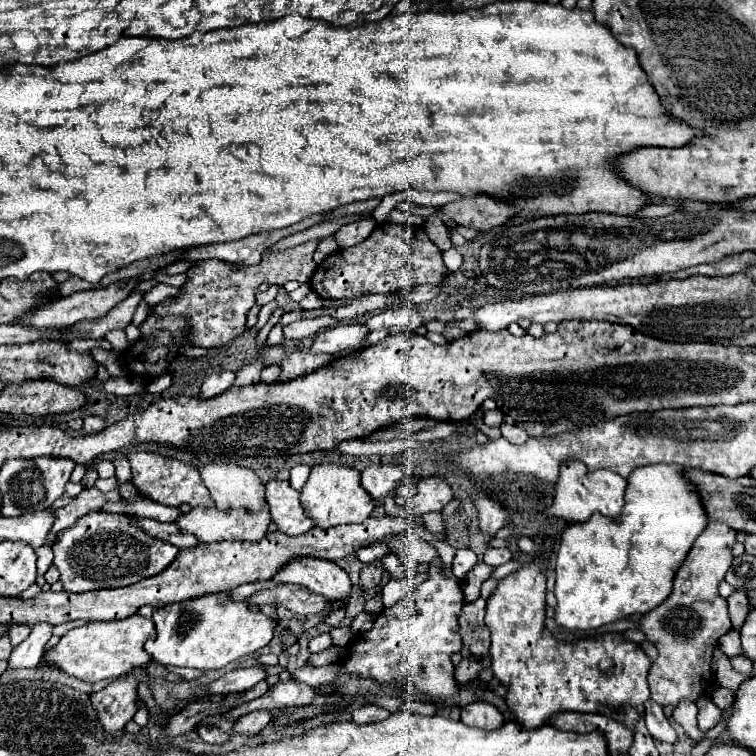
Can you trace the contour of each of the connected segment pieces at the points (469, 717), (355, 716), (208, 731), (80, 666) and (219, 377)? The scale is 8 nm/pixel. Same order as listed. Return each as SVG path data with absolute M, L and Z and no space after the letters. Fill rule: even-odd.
M482 700L462 706L460 720L466 726L484 728L484 730L496 730L496 728L500 728L504 724L502 712L494 704L488 704L488 702L482 702Z
M366 704L366 706L360 706L352 712L352 720L356 724L372 724L372 722L382 722L390 716L390 712L378 704Z
M200 724L196 730L198 730L198 736L204 742L210 742L210 744L222 744L222 742L228 740L228 734L222 732L218 726L204 726L204 724Z
M138 614L112 622L90 622L86 626L72 628L60 638L60 642L54 648L46 650L40 668L56 666L60 672L76 676L84 682L114 680L134 666L148 664L150 654L144 650L144 642L148 638L154 638L154 622Z
M234 372L212 374L212 376L208 376L208 378L204 380L198 398L212 398L212 396L218 396L218 394L226 392L232 384L234 384Z

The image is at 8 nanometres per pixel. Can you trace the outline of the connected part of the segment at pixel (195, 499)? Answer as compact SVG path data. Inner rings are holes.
M130 452L128 460L132 467L132 484L145 498L172 507L179 507L184 502L190 506L214 506L214 502L210 500L208 488L202 484L200 472L194 466L188 466L174 458L164 458L152 452Z

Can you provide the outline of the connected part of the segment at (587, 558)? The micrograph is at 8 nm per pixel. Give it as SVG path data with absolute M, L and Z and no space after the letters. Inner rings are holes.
M642 466L636 468L630 476L628 476L628 488L626 488L626 506L622 510L622 520L614 522L606 516L594 514L588 522L582 524L572 524L564 530L562 538L560 538L560 548L556 554L555 571L555 588L554 594L558 604L554 608L554 620L558 622L558 626L566 628L566 630L596 630L600 626L618 622L622 618L630 618L632 614L646 614L650 610L654 610L656 606L660 606L668 594L672 592L672 580L676 570L680 568L680 564L684 562L688 550L692 548L694 540L698 538L698 534L706 528L706 516L702 516L702 504L698 504L698 496L694 496L694 492L690 492L690 488L686 488L686 484L682 484L682 476L678 476L678 472L682 472L680 466Z

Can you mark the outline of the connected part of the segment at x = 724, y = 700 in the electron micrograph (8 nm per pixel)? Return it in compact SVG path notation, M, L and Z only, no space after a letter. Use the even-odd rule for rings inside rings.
M720 686L710 698L712 698L712 702L714 702L720 710L726 710L726 708L734 702L734 692L728 690L728 688L722 688L722 686Z

